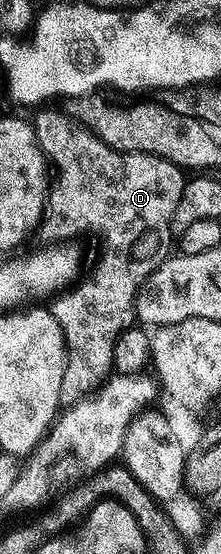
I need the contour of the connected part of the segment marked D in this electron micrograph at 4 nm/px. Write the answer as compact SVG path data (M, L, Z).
M51 109L36 110L35 119L33 118L35 139L54 171L47 189L47 204L43 206L41 231L47 235L56 235L59 239L71 239L82 231L92 231L99 235L99 260L96 261L95 268L70 289L56 294L53 299L55 304L50 304L49 307L51 316L63 330L63 343L67 347L67 368L61 383L61 400L70 405L83 396L90 395L94 388L112 374L113 345L120 333L137 319L135 296L147 278L172 254L171 222L173 212L177 210L177 201L181 201L185 171L161 156L119 151L99 139L66 110L47 110Z

